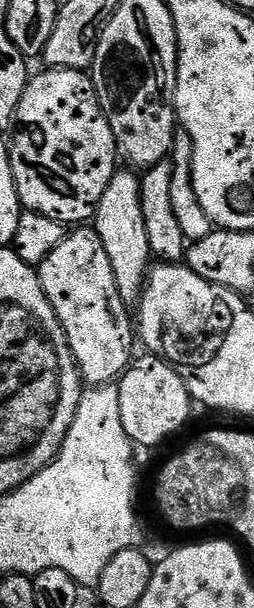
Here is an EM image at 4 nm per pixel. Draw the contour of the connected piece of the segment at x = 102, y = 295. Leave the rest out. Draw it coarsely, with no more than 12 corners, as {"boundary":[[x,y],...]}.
{"boundary":[[70,230],[41,288],[89,385],[131,362],[135,323],[103,241]]}

